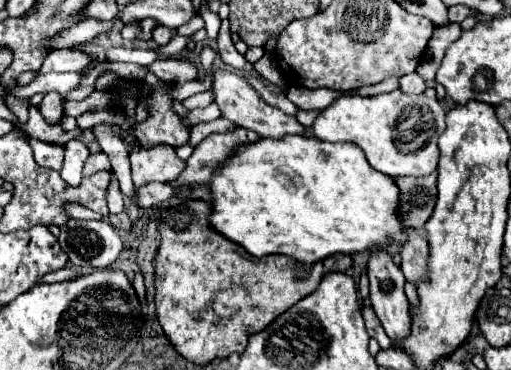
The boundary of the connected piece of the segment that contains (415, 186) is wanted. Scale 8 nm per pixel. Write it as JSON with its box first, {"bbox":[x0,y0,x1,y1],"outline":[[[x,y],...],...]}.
{"bbox":[395,174,437,230],"outline":[[[437,174],[421,176],[421,178],[397,178],[395,184],[399,188],[399,216],[403,216],[403,224],[421,230],[429,220],[435,202],[437,202]]]}

